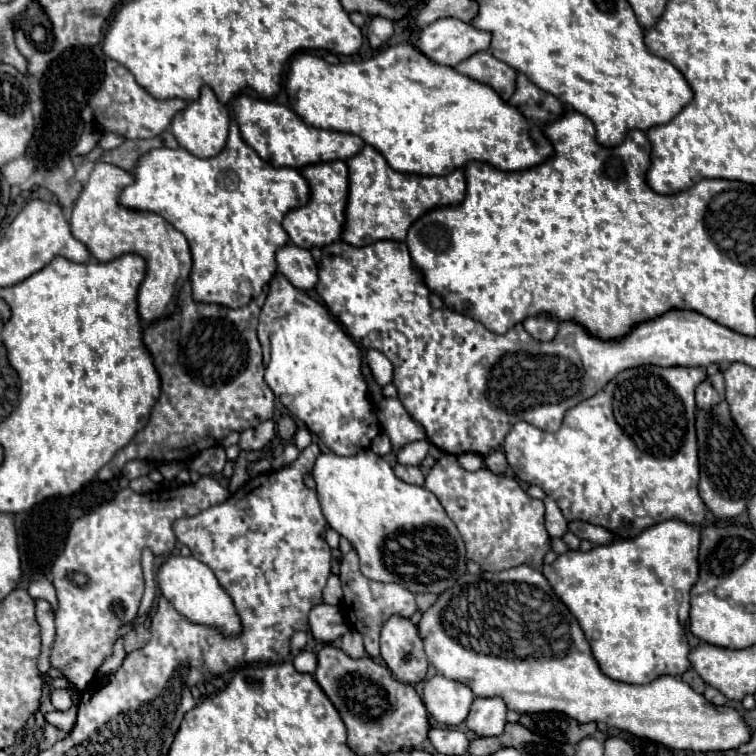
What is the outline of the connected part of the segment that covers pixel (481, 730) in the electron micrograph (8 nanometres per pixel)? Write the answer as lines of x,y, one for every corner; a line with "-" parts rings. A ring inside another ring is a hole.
476,698
466,718
466,728
476,736
498,736
506,724
506,704
502,698

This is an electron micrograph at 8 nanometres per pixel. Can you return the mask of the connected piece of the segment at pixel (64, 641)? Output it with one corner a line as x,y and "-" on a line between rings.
200,478
194,484
180,486
176,494
136,494
126,488
120,490
108,504
100,506
96,512
78,518
68,534
66,548
52,566
52,584
58,594
58,610
54,612
56,620
56,640
50,652
50,664
56,670
62,670
66,680
84,690
92,680
94,672
104,664
112,654
112,648
118,640
118,630
136,620
138,604
144,594
144,574
140,566
140,554
144,548
152,548
154,554
164,554
164,550
174,550
176,534
174,522
186,516
196,516
202,510
226,502
230,492
222,488
214,478

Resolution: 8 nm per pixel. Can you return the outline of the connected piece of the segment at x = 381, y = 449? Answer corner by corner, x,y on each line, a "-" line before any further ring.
381,433
372,441
370,449
374,453
384,456
392,451
392,445
388,436

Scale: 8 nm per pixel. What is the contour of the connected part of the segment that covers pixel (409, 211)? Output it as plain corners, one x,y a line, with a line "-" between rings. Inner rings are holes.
364,146
356,156
346,160
348,164
348,200
346,220
342,228
342,242
350,246
368,246
378,240
406,240
408,228
414,220
438,206
454,206
464,200
466,178
462,170
454,170
446,176
418,176
402,174
388,166
388,162
372,146

